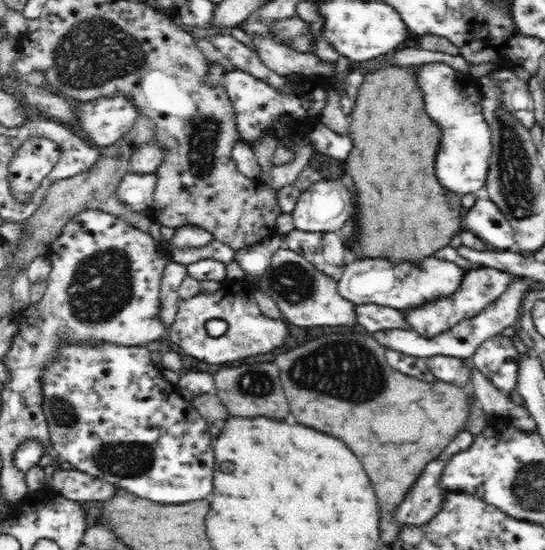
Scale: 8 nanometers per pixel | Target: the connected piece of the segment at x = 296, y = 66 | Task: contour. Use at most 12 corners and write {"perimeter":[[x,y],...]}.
{"perimeter":[[242,32],[266,67],[290,74],[333,77],[336,62],[298,53],[275,38]]}

